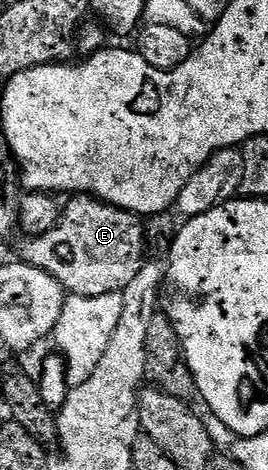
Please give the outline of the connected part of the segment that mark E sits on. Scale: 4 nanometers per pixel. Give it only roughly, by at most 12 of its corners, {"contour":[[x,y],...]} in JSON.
{"contour":[[78,193],[21,262],[71,296],[125,292],[143,216]]}

